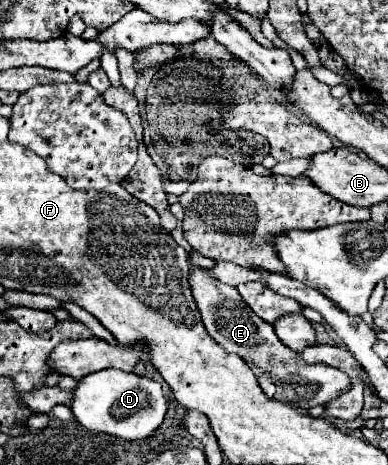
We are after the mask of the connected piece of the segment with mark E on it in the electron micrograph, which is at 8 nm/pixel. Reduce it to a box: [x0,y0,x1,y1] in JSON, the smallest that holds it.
[189,270,351,410]

